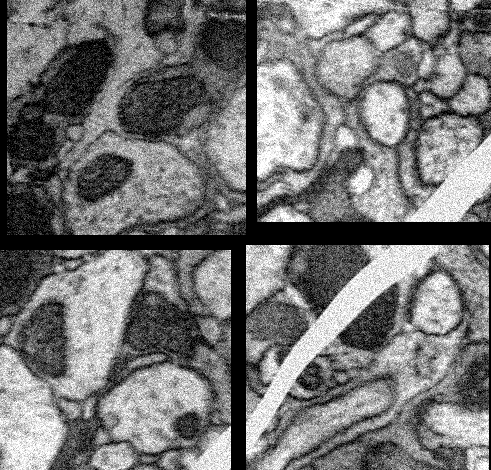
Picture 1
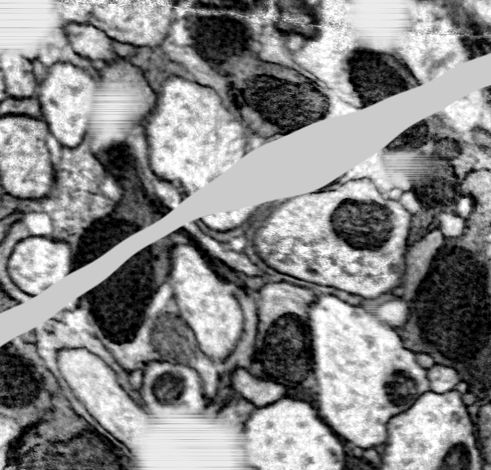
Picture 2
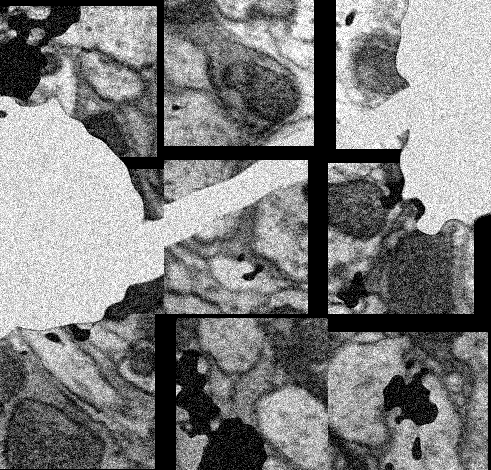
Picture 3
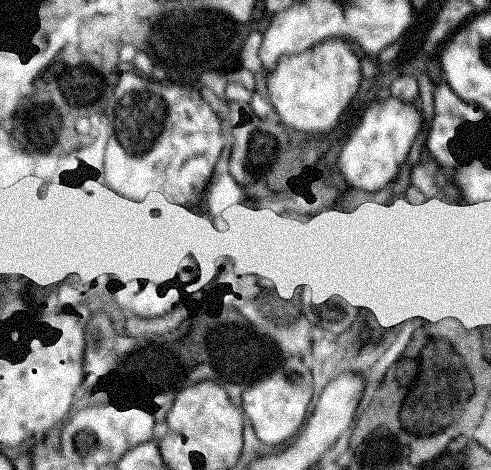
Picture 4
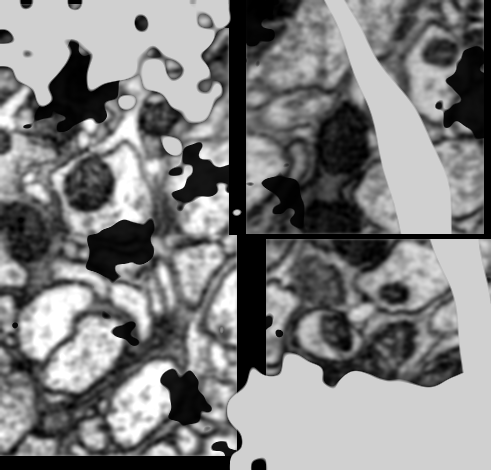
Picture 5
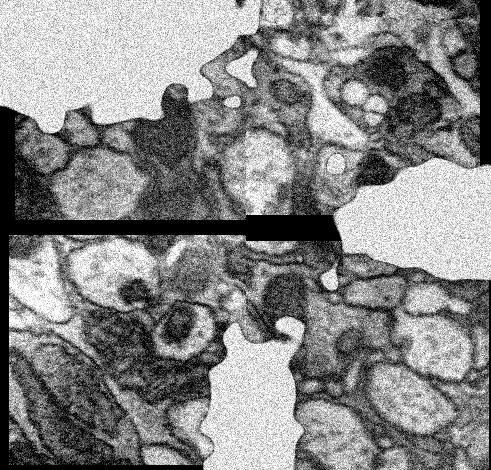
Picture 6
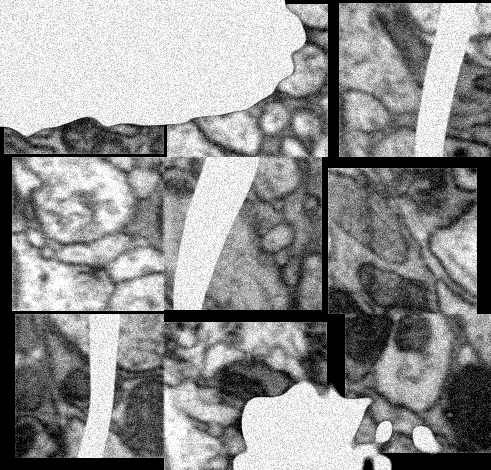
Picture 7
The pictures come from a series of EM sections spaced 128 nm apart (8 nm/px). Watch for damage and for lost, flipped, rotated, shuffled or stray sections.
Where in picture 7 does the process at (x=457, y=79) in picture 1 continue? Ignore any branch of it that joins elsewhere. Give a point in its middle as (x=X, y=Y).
(x=398, y=421)

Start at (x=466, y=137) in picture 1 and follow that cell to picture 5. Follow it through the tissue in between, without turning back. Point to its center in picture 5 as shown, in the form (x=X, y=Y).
(x=454, y=178)

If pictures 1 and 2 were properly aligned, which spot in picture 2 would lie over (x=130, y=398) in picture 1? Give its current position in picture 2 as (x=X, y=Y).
(x=305, y=436)

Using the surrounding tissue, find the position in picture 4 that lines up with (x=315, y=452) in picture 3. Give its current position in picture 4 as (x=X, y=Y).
(x=396, y=137)

